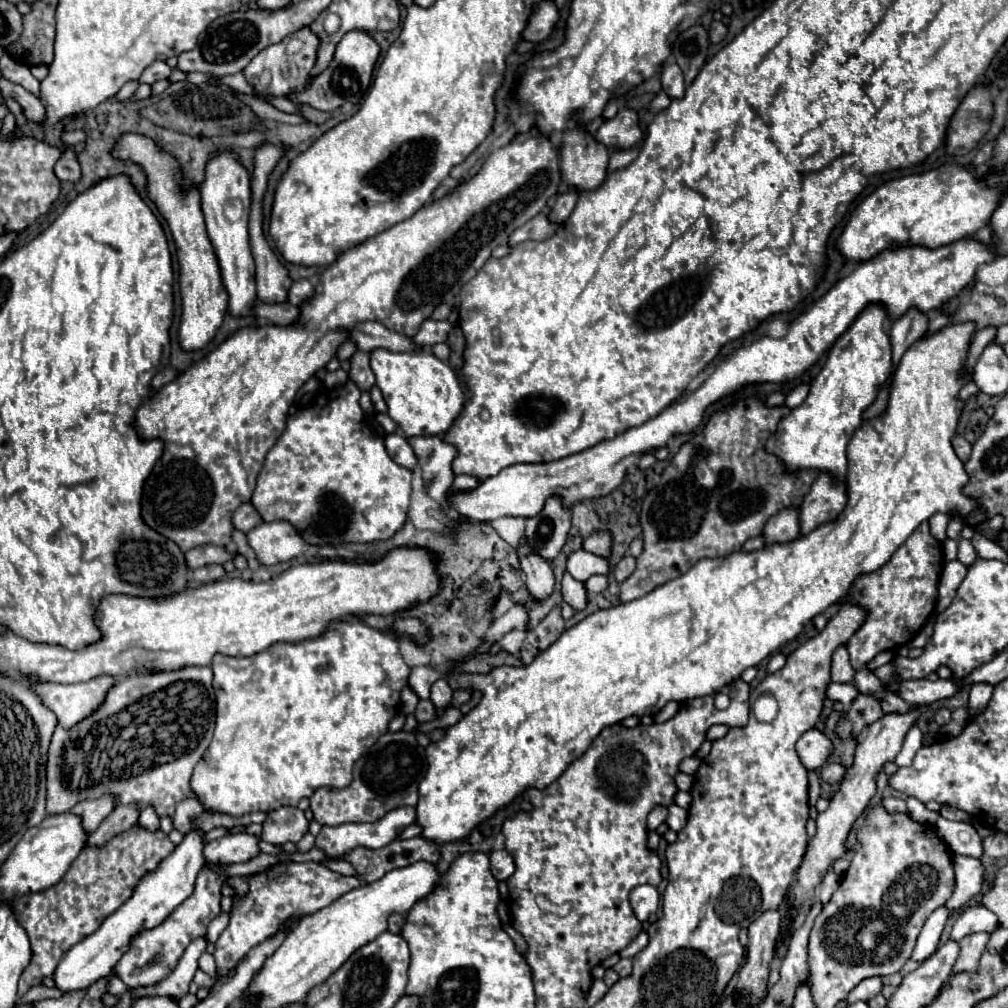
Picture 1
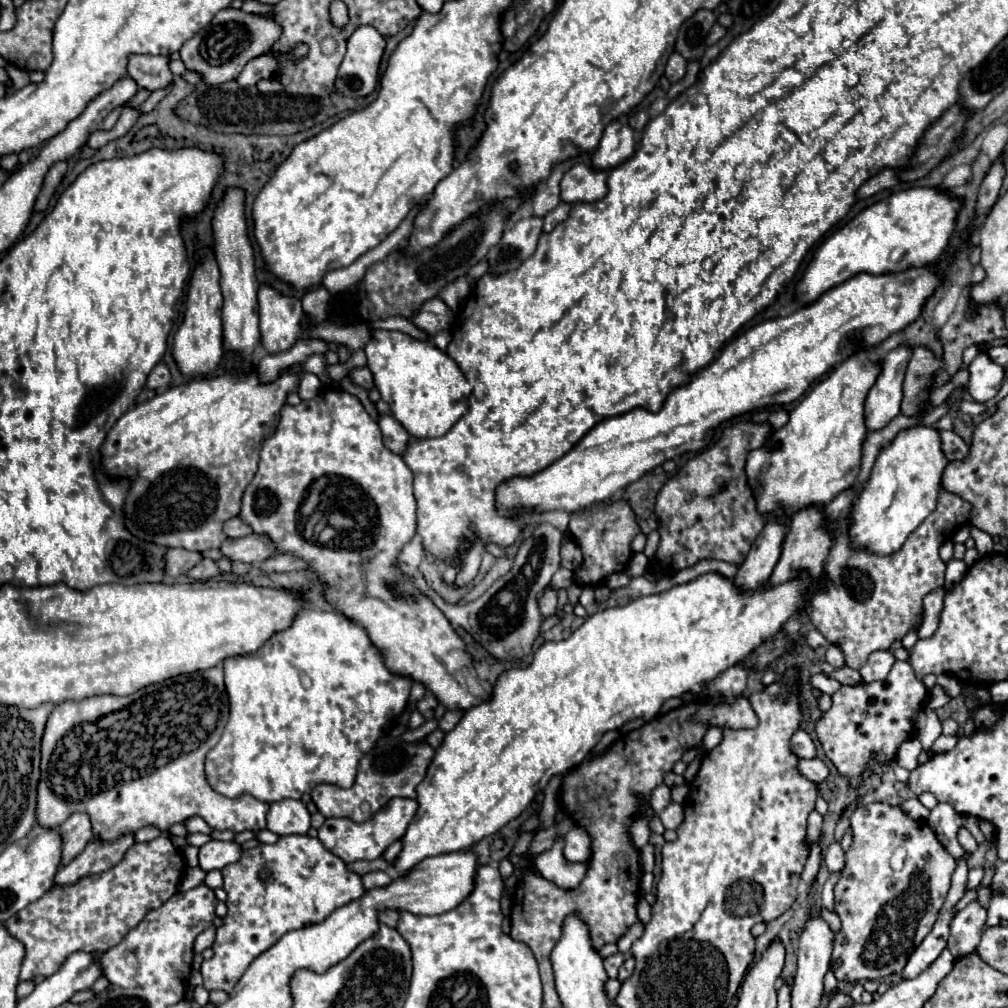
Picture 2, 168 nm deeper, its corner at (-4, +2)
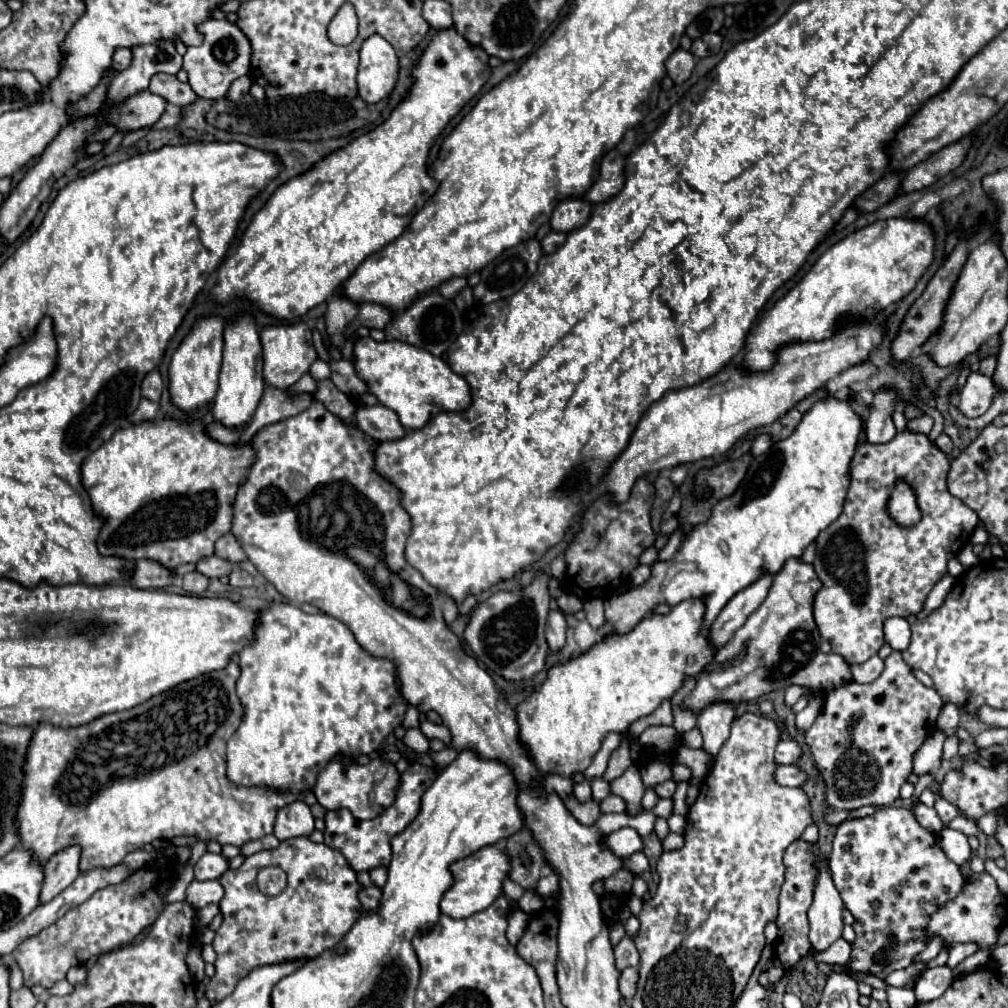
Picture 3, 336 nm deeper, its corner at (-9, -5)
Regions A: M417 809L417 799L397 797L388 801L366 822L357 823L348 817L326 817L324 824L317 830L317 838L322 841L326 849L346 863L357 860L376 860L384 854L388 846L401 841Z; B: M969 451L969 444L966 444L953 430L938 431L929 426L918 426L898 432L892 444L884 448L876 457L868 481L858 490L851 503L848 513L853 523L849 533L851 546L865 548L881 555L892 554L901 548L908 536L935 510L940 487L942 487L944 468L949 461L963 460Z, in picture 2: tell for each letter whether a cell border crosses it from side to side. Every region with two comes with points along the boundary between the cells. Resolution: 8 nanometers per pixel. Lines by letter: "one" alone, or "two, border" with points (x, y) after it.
A: one
B: two, border (939, 431), (941, 451), (949, 460)

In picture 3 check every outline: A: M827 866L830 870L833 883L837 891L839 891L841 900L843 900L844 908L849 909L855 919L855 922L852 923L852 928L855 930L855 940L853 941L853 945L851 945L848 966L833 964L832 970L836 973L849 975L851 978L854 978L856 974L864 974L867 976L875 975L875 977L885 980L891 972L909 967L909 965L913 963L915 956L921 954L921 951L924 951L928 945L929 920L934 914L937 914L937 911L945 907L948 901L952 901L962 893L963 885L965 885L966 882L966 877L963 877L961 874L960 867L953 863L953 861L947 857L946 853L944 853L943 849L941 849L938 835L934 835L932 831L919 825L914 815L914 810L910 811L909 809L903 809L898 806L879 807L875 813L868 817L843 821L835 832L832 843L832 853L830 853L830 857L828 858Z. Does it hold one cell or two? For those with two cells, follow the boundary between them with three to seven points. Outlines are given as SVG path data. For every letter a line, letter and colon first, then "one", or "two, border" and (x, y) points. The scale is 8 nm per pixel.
A: one

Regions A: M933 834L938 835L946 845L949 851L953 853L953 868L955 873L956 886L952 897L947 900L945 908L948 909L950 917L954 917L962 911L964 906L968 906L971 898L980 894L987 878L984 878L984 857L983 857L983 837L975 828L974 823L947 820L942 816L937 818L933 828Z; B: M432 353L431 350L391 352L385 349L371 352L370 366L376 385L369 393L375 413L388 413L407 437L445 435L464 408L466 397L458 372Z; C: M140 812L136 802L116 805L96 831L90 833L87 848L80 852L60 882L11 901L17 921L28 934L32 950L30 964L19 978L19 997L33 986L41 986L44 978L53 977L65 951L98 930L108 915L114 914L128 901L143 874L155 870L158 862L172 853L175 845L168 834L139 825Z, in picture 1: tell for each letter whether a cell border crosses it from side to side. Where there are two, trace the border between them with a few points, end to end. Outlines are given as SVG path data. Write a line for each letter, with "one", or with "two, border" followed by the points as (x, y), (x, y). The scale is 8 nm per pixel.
A: two, border (953, 855), (962, 854), (978, 857), (983, 860)
B: two, border (377, 384), (383, 398), (388, 412)
C: two, border (137, 823), (110, 837), (101, 845), (87, 846)

